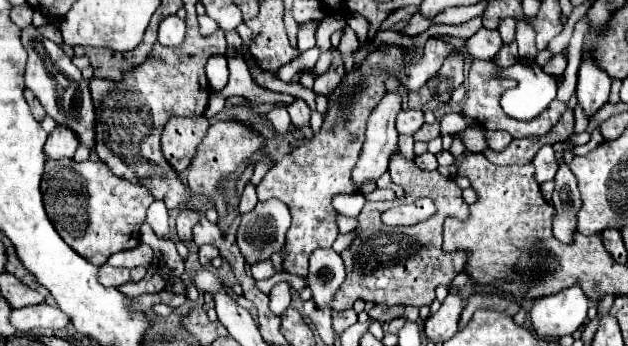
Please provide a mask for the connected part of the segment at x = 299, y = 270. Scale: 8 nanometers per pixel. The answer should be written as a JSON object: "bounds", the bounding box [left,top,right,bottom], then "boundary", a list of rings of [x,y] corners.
{"bounds":[257,37,453,277],"boundary":[[[431,37],[425,43],[425,55],[419,63],[409,63],[403,47],[389,45],[385,51],[373,49],[363,61],[361,69],[353,69],[341,81],[341,85],[329,95],[329,111],[325,115],[321,131],[311,139],[301,143],[289,155],[285,155],[277,165],[263,177],[257,185],[259,201],[279,199],[291,211],[291,227],[287,231],[283,271],[299,277],[307,277],[309,255],[319,247],[331,247],[337,237],[335,211],[331,205],[333,195],[351,193],[355,185],[351,181],[351,171],[359,159],[363,141],[365,141],[365,123],[373,107],[385,95],[385,79],[395,75],[409,91],[421,89],[443,65],[447,55],[453,55],[453,49],[445,39]]]}

